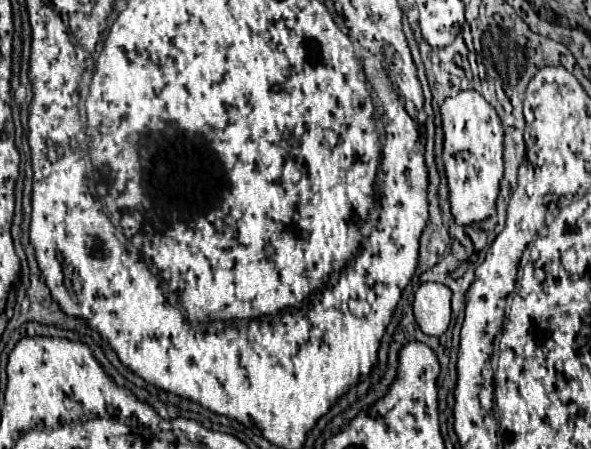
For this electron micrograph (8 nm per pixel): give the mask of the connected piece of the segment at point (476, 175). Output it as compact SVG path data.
M469 89L445 99L443 107L445 149L443 161L449 181L451 213L459 225L483 221L495 213L499 181L503 179L503 125L481 93Z

